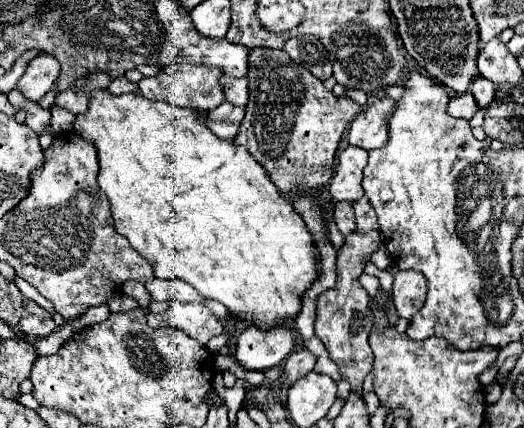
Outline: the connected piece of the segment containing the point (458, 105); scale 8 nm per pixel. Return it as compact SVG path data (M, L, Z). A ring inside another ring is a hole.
M471 93L461 95L461 97L453 97L447 105L447 113L451 117L457 117L457 119L467 119L469 121L477 111L479 111L479 107L477 107Z

